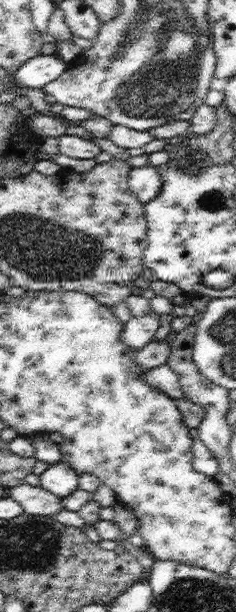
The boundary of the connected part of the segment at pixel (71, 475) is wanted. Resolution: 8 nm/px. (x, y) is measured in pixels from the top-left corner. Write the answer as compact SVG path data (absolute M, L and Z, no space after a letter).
M61 462L41 475L41 486L62 498L71 497L80 488L80 476L70 464Z

